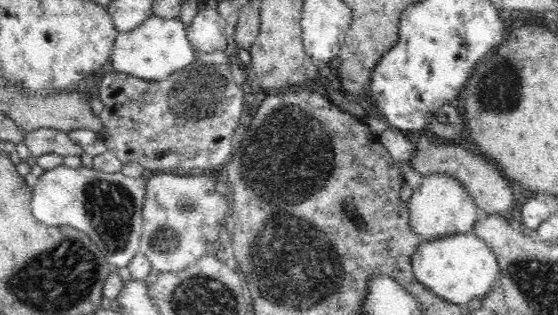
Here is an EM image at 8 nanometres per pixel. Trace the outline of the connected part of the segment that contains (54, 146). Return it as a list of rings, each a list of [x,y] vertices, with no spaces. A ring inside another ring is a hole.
[[[41,128],[26,132],[22,142],[27,145],[30,155],[35,158],[46,153],[84,156],[83,148],[69,137],[68,132],[58,129]]]

